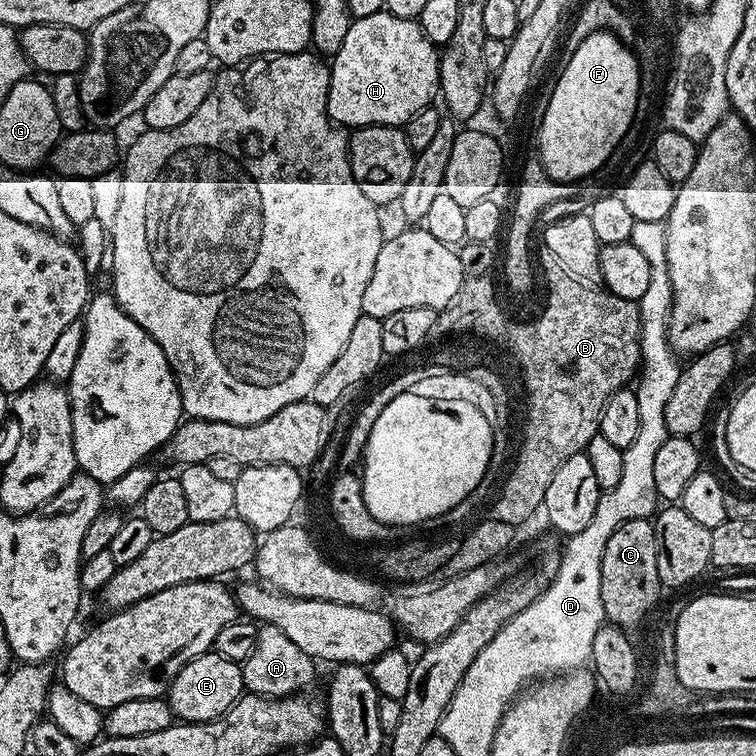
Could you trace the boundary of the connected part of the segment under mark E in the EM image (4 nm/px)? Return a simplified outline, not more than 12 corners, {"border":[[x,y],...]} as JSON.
{"border":[[215,650],[168,686],[177,721],[207,724],[245,695],[241,665]]}

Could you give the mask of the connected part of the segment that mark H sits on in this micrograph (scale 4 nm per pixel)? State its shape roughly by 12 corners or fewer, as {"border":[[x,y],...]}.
{"border":[[415,20],[352,21],[328,119],[403,126],[437,99],[440,52]]}

